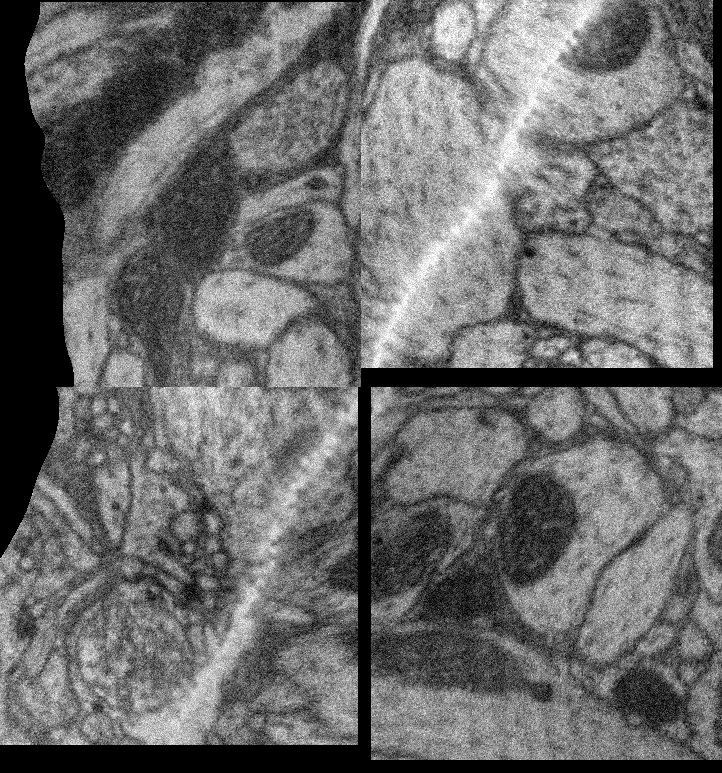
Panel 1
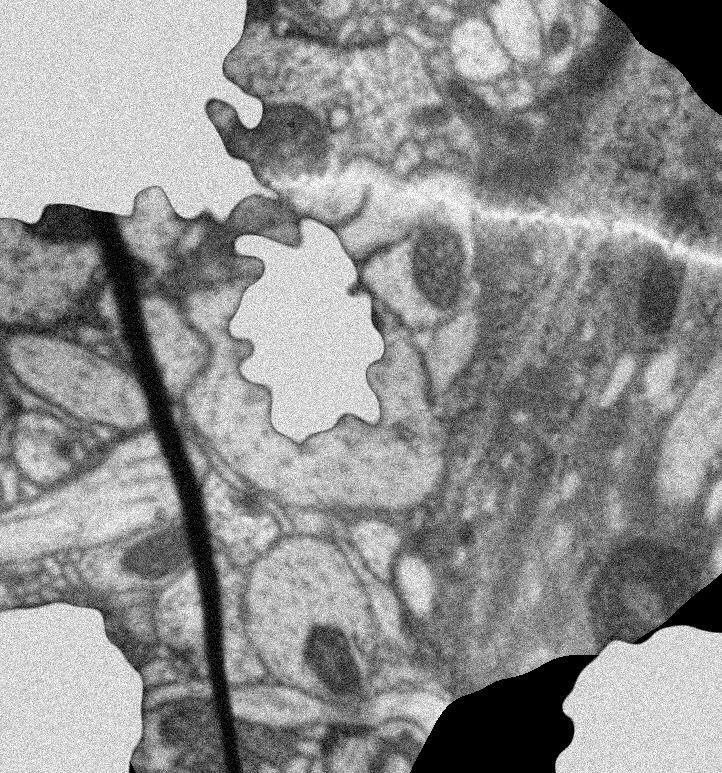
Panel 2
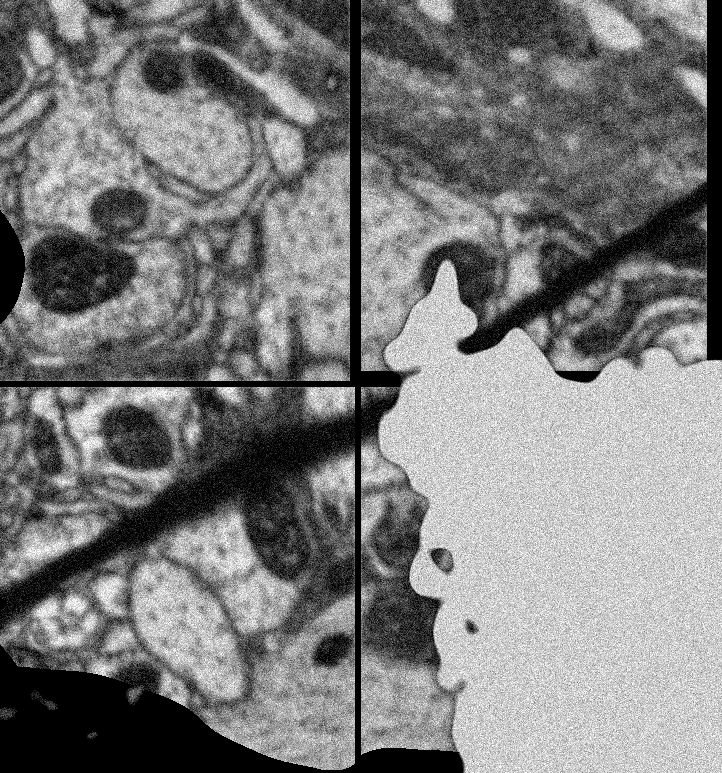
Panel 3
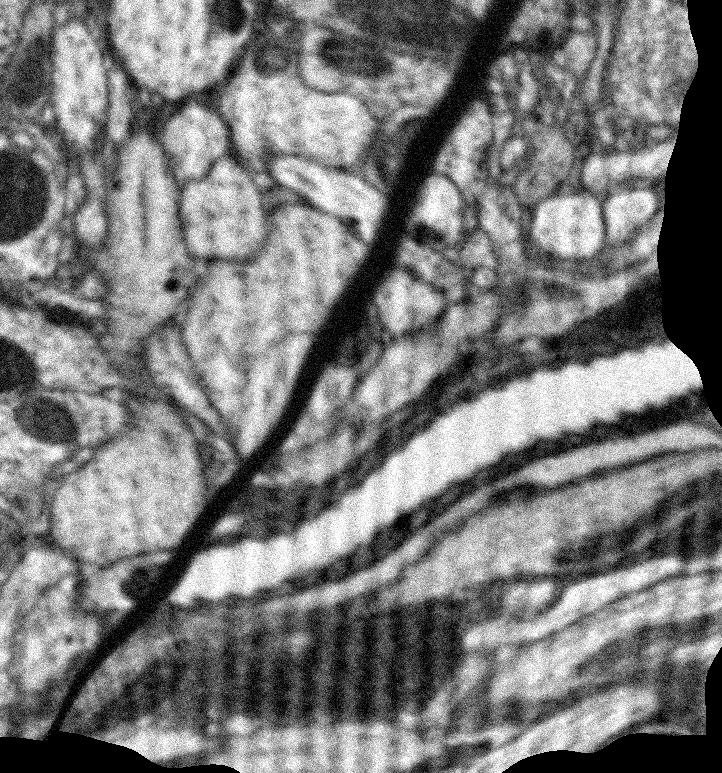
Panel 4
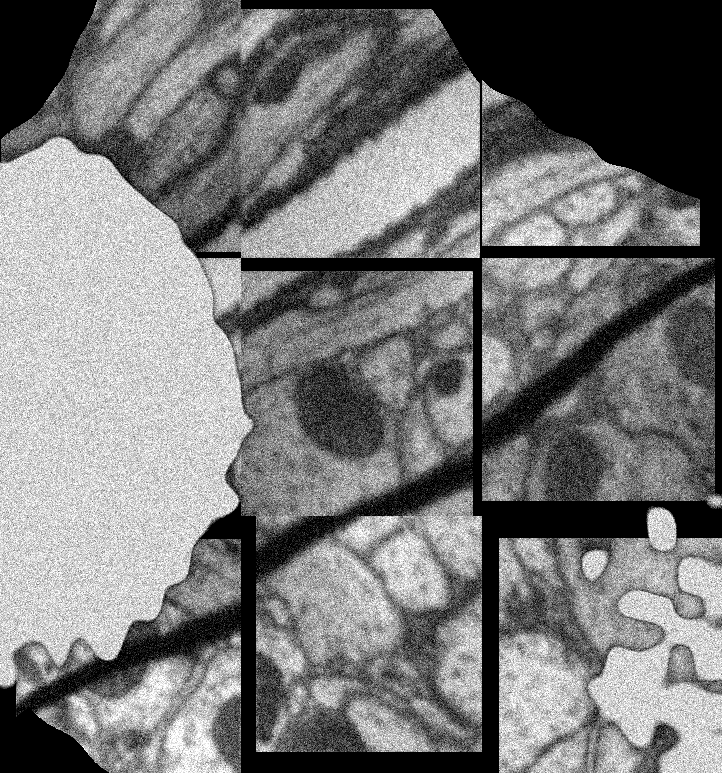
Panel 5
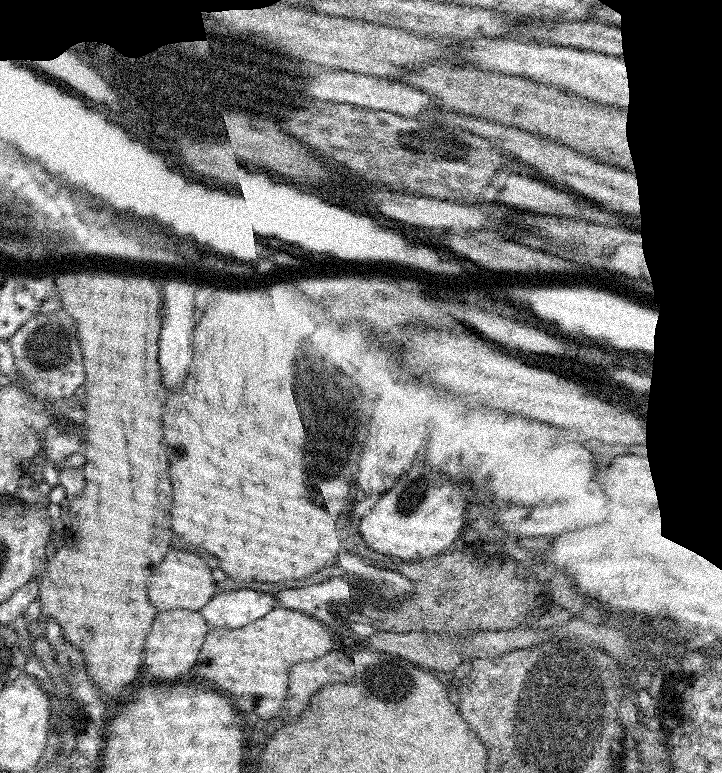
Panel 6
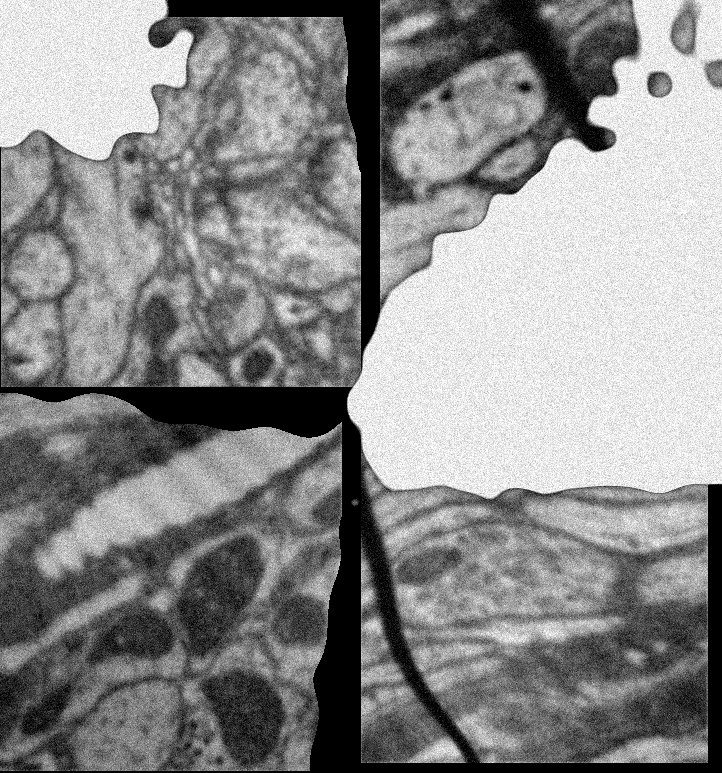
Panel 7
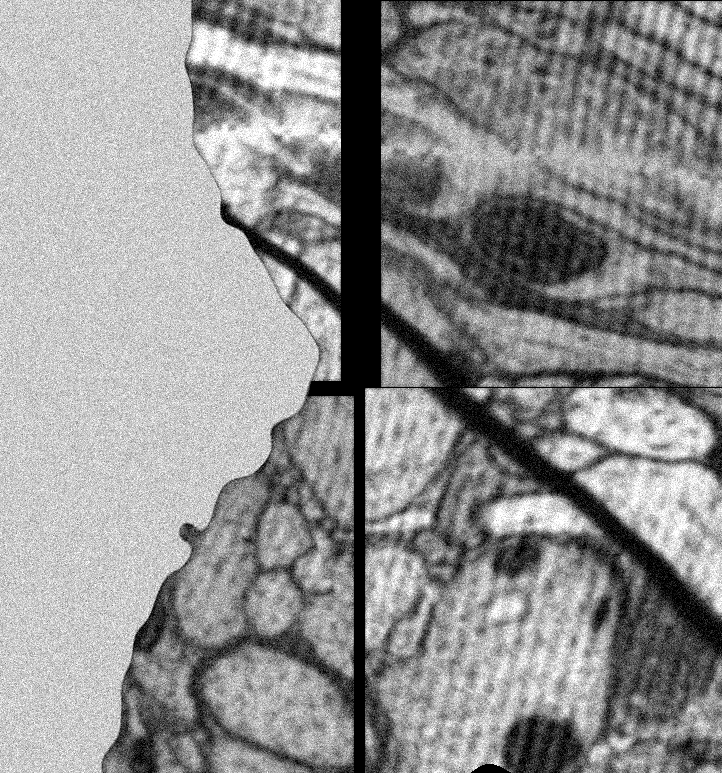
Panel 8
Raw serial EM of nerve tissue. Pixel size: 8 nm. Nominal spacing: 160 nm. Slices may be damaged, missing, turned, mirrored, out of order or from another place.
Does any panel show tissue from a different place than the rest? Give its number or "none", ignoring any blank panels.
none

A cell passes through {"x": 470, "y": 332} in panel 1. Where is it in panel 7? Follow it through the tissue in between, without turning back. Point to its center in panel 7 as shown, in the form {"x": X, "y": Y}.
{"x": 40, "y": 269}

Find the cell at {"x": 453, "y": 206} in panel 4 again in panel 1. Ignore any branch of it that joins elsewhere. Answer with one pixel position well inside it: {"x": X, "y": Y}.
{"x": 307, "y": 375}

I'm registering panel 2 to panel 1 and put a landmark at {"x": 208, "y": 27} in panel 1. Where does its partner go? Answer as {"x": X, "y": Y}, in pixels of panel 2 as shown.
{"x": 678, "y": 377}

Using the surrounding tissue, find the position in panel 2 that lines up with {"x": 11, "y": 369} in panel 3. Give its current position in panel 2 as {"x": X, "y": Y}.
{"x": 43, "y": 544}

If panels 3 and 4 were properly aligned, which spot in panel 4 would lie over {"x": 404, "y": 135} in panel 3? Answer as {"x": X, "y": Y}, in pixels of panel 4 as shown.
{"x": 321, "y": 528}

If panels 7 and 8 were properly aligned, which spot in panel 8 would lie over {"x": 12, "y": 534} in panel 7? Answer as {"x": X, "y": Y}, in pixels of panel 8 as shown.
{"x": 301, "y": 7}

